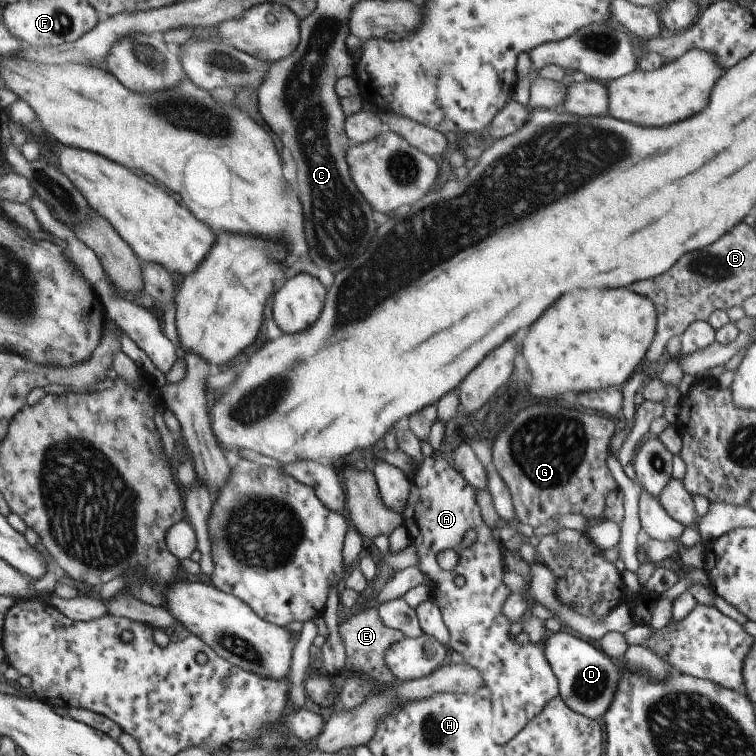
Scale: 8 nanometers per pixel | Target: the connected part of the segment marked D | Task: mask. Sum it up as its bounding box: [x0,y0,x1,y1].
[544,632,620,720]

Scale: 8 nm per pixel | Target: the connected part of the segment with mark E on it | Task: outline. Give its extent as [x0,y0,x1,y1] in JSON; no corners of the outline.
[339,608,405,685]

